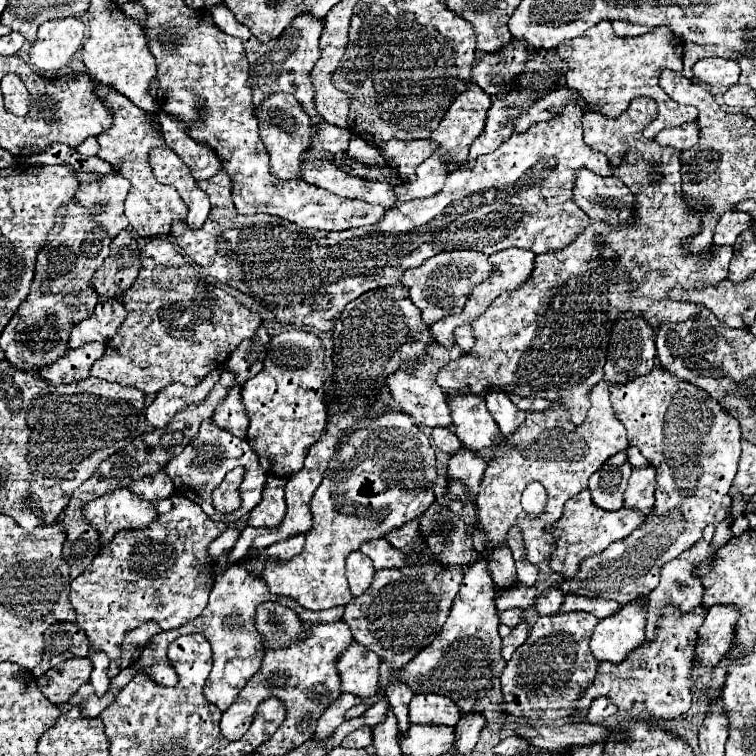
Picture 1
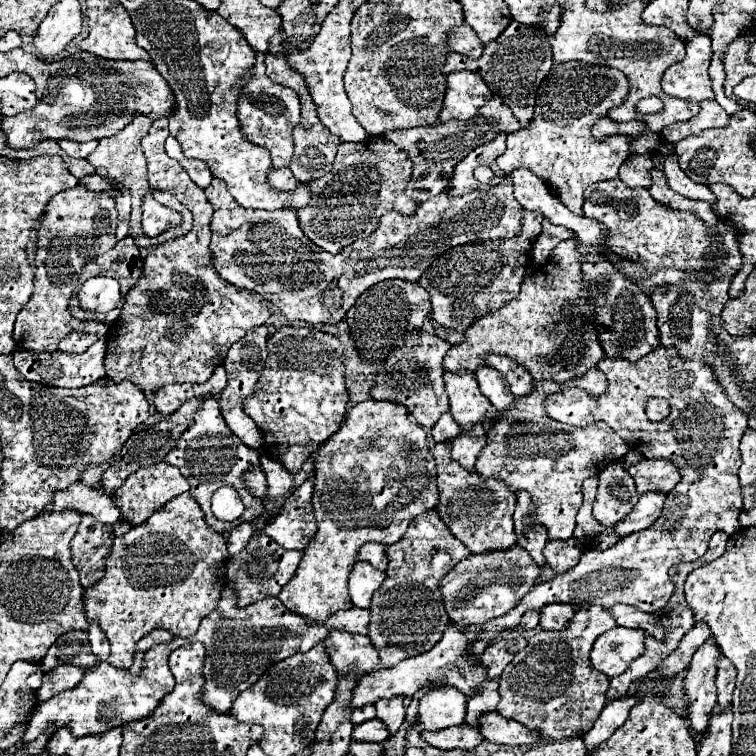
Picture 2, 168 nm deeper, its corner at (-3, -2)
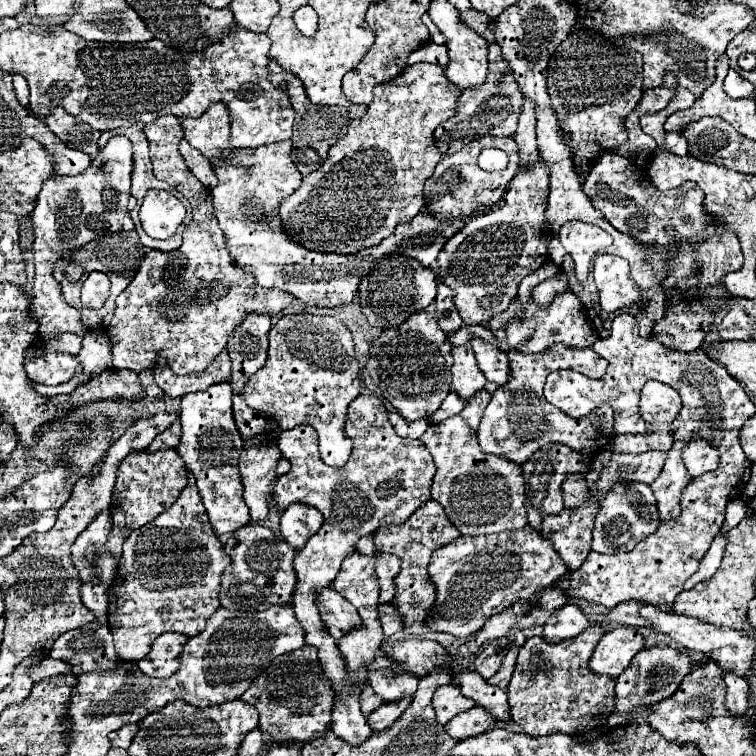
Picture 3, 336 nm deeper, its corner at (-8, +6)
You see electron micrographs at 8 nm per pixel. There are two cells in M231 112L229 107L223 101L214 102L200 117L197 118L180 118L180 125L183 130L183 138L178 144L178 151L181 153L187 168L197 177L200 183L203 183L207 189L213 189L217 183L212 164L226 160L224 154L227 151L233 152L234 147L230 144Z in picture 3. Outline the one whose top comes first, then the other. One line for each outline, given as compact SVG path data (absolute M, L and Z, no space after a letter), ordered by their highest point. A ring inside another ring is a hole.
M223 101L214 102L200 117L180 118L183 138L208 159L211 164L226 160L224 154L233 152L230 144L231 112Z
M185 138L180 139L178 151L185 159L187 168L197 177L197 180L207 189L213 189L218 181L217 176L215 176L211 162L201 154L201 151L192 147Z

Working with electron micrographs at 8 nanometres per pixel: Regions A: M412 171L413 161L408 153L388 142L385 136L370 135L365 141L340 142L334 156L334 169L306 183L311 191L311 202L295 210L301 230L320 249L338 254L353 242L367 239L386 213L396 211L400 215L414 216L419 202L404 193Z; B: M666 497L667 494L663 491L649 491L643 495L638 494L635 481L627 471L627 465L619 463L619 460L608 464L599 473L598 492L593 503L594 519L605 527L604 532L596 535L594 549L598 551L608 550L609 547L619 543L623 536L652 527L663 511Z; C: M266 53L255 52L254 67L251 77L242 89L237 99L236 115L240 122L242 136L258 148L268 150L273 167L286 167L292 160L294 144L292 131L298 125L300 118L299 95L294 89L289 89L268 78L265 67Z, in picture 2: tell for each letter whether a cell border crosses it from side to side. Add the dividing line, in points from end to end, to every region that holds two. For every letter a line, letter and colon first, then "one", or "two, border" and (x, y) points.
A: one
B: two, border (640, 495), (625, 518), (613, 527), (622, 536)
C: one

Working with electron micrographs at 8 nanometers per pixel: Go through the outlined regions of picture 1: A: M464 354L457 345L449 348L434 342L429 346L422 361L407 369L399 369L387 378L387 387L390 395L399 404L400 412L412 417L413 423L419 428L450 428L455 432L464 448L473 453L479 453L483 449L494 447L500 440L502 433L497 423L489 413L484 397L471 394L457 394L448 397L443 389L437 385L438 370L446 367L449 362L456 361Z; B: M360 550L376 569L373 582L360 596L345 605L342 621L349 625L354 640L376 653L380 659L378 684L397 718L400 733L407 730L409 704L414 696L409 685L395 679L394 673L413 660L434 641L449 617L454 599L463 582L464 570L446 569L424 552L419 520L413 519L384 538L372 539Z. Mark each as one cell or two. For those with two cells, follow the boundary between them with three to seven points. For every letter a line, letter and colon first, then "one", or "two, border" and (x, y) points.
A: two, border (448, 397), (447, 404), (452, 422), (451, 428)
B: two, border (384, 537), (394, 547), (406, 551), (414, 559), (401, 568), (385, 567), (376, 571)

